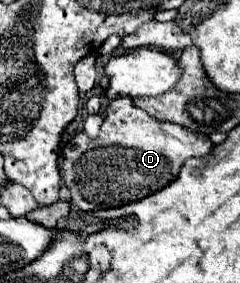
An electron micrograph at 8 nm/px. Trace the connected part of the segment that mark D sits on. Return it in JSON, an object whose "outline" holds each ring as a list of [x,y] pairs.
{"outline":[[[118,97],[106,109],[106,119],[100,127],[98,139],[90,141],[84,131],[76,133],[70,143],[66,143],[62,151],[62,177],[66,187],[72,191],[72,203],[82,211],[98,211],[110,209],[118,205],[126,205],[132,201],[140,201],[150,193],[160,191],[162,187],[170,185],[186,159],[190,157],[204,157],[214,149],[214,143],[204,133],[192,133],[190,129],[174,123],[162,123],[144,113],[142,109],[134,107],[130,97]]]}

